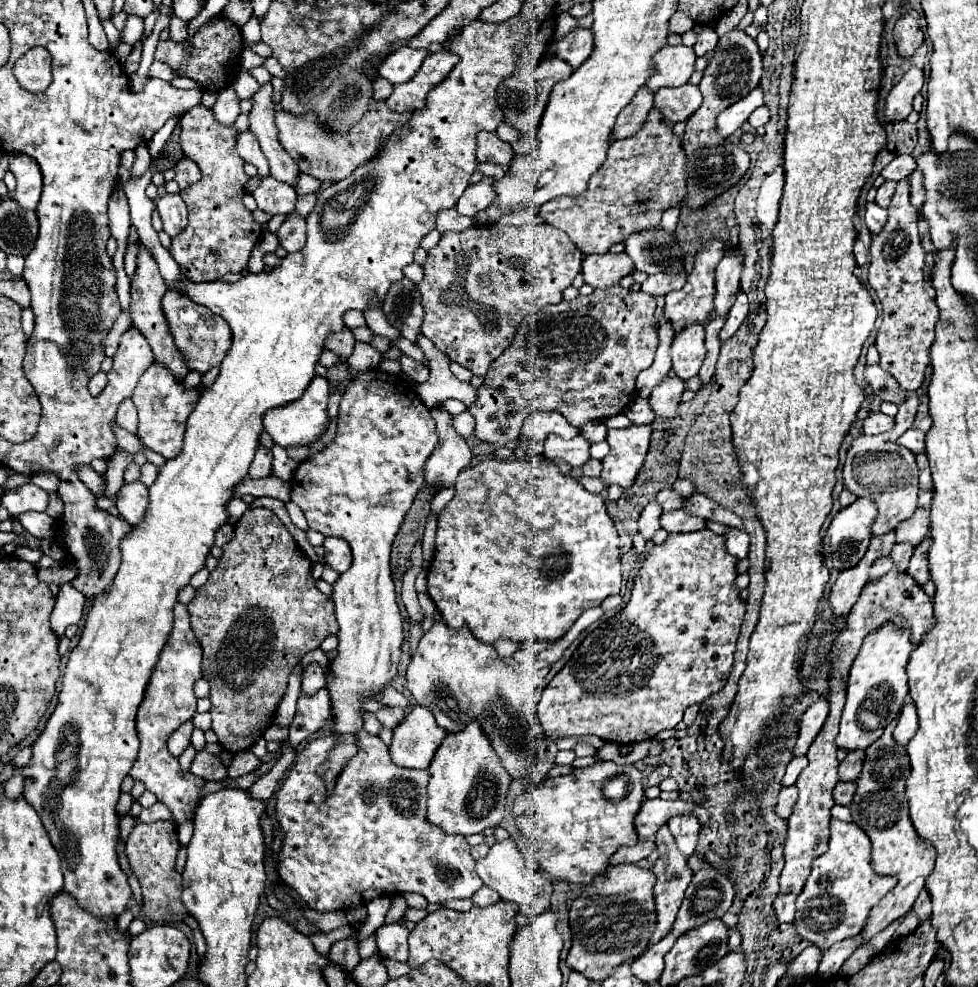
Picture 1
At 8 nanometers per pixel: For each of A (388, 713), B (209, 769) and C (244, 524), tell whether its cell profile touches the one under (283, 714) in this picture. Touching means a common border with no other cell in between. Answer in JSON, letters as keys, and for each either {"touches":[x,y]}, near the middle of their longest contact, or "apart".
{"A":"apart","B":"apart","C":{"touches":[284,693]}}

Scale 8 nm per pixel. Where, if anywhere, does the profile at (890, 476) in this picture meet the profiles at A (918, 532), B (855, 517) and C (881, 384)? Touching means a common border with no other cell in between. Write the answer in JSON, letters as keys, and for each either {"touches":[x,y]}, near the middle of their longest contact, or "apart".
{"A":{"touches":[912,513]},"B":{"touches":[875,510]},"C":{"touches":[903,398]}}

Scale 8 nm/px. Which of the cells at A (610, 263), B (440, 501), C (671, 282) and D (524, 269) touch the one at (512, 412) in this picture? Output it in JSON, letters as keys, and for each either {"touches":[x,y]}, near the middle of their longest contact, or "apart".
{"A":{"touches":[606,287]},"B":"apart","C":{"touches":[647,293]},"D":{"touches":[516,331]}}

